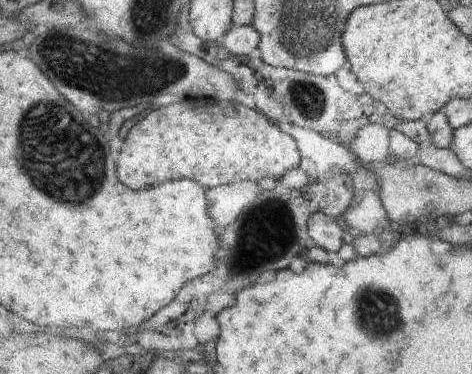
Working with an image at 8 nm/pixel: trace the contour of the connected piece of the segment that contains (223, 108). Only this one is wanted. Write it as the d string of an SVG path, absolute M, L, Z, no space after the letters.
M213 100L177 103L161 109L155 107L155 111L151 111L135 123L135 127L131 127L118 159L119 179L123 181L123 185L135 191L171 179L177 181L183 177L195 179L203 187L219 187L247 179L259 183L265 177L279 181L287 171L299 169L299 163L301 163L301 153L297 147L297 140L285 130L282 131L278 124L261 110L249 109L240 104L240 101L214 102Z

